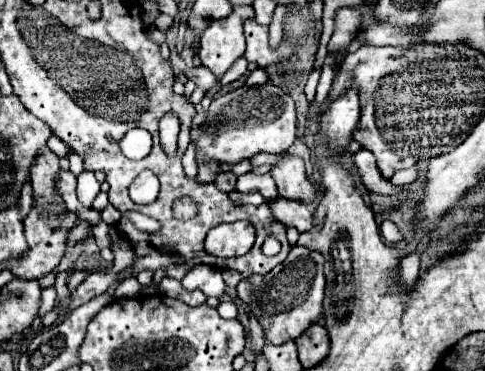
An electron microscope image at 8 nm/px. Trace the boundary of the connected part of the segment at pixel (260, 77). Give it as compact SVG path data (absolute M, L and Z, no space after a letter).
M259 67L257 71L253 71L253 73L249 73L249 79L247 79L247 85L249 87L259 86L267 83L269 81L269 73L263 69L263 67Z

